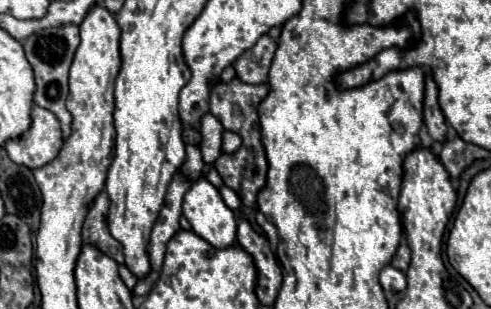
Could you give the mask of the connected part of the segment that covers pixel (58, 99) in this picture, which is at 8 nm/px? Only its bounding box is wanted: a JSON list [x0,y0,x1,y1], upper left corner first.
[23,25,79,137]

